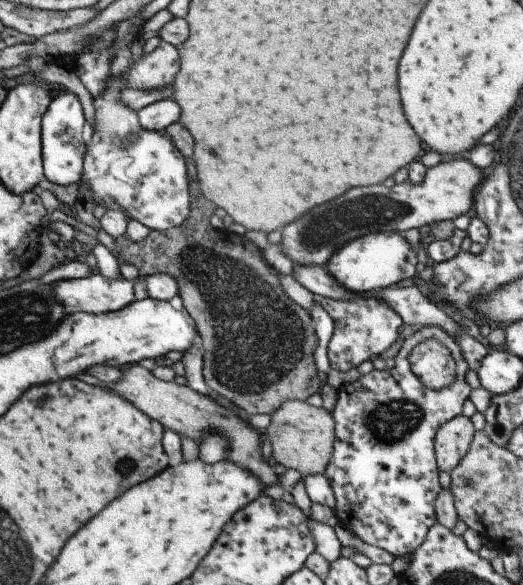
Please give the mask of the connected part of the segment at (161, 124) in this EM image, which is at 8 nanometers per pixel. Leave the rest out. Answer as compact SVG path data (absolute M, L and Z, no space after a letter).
M173 98L157 101L139 111L142 125L152 131L164 131L167 126L179 122L182 114L183 108Z

